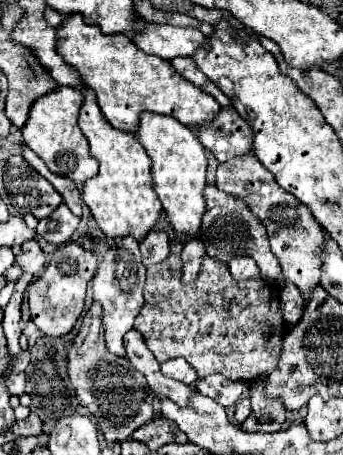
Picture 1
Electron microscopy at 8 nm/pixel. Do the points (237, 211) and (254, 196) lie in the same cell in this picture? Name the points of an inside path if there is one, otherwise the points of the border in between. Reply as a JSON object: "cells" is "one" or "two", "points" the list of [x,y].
{"cells":"two","points":[[215,184],[217,189],[232,195],[235,199],[244,201],[253,212],[253,215],[260,219],[260,222],[266,227],[270,248],[273,253]]}

